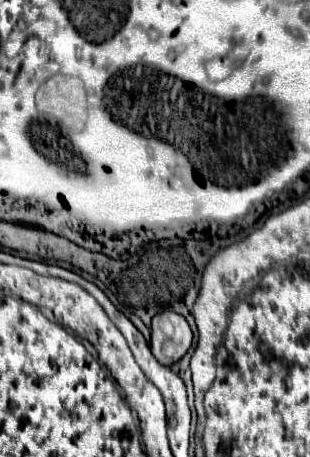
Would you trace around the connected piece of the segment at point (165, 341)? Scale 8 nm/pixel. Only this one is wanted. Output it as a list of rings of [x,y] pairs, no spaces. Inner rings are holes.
[[[172,311],[156,313],[152,319],[150,349],[162,365],[180,361],[192,345],[192,329],[188,321]]]

